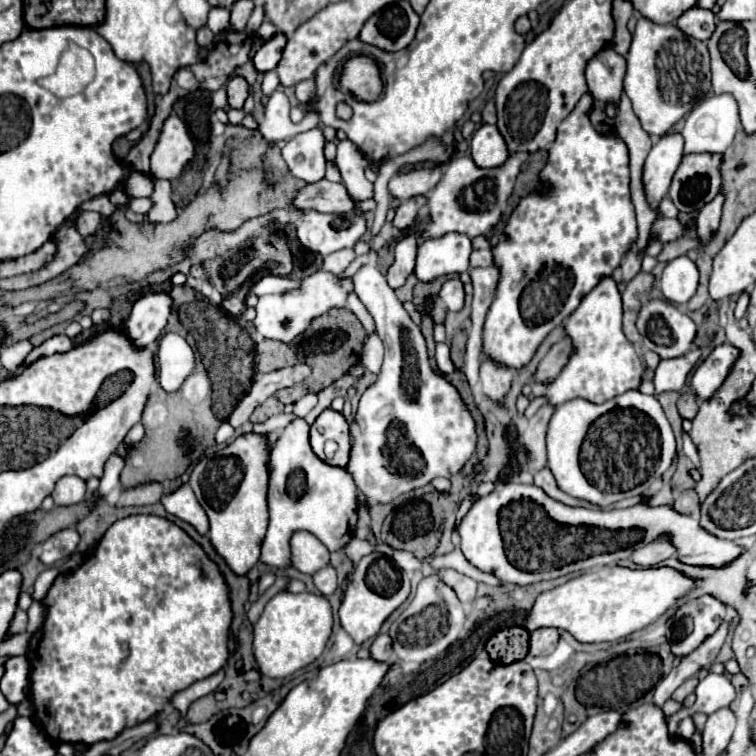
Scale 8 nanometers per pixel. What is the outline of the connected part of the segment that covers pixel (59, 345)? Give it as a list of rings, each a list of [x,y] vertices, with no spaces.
[[[55,335],[55,337],[51,337],[51,339],[47,339],[43,345],[35,347],[35,349],[27,355],[27,359],[23,361],[23,365],[31,365],[33,361],[37,361],[37,359],[41,359],[41,357],[47,357],[47,355],[67,353],[67,351],[71,351],[73,347],[75,347],[75,345],[73,345],[73,341],[71,341],[67,335]]]

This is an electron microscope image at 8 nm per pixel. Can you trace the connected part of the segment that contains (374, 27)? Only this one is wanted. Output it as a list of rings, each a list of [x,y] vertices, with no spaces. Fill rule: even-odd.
[[[399,1],[399,3],[387,5],[381,11],[377,11],[375,15],[371,15],[359,33],[359,41],[379,47],[383,51],[401,51],[413,41],[417,25],[419,25],[419,15],[411,9],[409,1]]]

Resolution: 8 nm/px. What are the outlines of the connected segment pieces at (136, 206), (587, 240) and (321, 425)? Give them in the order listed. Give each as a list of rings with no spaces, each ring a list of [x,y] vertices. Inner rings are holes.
[[[131,199],[129,201],[129,209],[139,213],[139,215],[147,215],[153,207],[153,201],[151,199]]]
[[[585,95],[573,113],[561,121],[557,137],[547,151],[547,163],[539,175],[547,191],[533,191],[519,201],[505,225],[507,241],[493,247],[493,265],[499,269],[499,283],[485,319],[483,353],[507,367],[521,369],[527,365],[547,333],[573,313],[579,299],[597,287],[603,277],[613,275],[637,241],[635,207],[629,195],[629,149],[615,131],[597,133],[587,115],[591,101],[593,99]]]
[[[325,409],[315,423],[311,425],[311,449],[313,453],[333,467],[347,467],[349,453],[351,453],[351,437],[349,437],[349,423],[345,417],[333,409]],[[327,441],[335,441],[339,445],[333,459],[327,459],[323,447]]]

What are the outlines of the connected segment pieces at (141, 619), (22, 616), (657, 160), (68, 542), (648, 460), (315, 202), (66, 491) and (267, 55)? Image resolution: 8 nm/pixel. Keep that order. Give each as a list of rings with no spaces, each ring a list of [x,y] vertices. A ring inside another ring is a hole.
[[[131,515],[117,523],[113,523],[107,533],[97,543],[95,551],[85,557],[85,561],[71,573],[59,575],[49,589],[47,597],[43,599],[47,605],[47,619],[45,625],[33,635],[27,651],[27,659],[31,663],[31,699],[35,703],[37,715],[41,715],[41,725],[45,733],[53,741],[65,743],[87,743],[93,745],[103,739],[111,739],[127,725],[137,725],[155,717],[167,703],[169,697],[181,689],[187,689],[191,683],[205,679],[217,673],[227,663],[227,641],[229,641],[229,625],[231,625],[231,603],[227,585],[217,569],[217,565],[203,553],[203,549],[189,539],[189,535],[179,529],[175,523],[155,517],[155,515]]]
[[[19,609],[19,611],[15,613],[15,617],[13,617],[13,621],[11,621],[11,629],[9,629],[9,633],[21,633],[21,631],[25,631],[27,621],[29,621],[27,611],[21,611],[21,609]]]
[[[667,133],[659,137],[659,141],[647,155],[643,167],[643,185],[647,201],[653,209],[659,207],[661,199],[669,191],[671,177],[683,159],[683,145],[685,141],[681,133]]]
[[[63,529],[63,531],[51,535],[43,543],[41,561],[47,563],[47,565],[63,561],[77,549],[77,543],[79,543],[79,533],[75,529]]]
[[[627,391],[603,405],[571,399],[559,405],[549,421],[547,455],[561,491],[605,507],[619,499],[645,495],[663,477],[675,457],[675,435],[659,401],[651,395]]]
[[[321,179],[313,185],[305,185],[305,189],[299,195],[297,207],[305,211],[315,209],[321,213],[367,213],[375,209],[375,201],[355,201],[343,183],[331,183],[327,179]]]
[[[61,477],[55,485],[55,491],[51,493],[55,507],[69,507],[83,501],[85,495],[85,483],[79,477]]]
[[[277,33],[271,41],[267,41],[253,57],[253,65],[259,73],[267,73],[273,71],[281,59],[281,51],[285,47],[285,37],[281,33]]]

